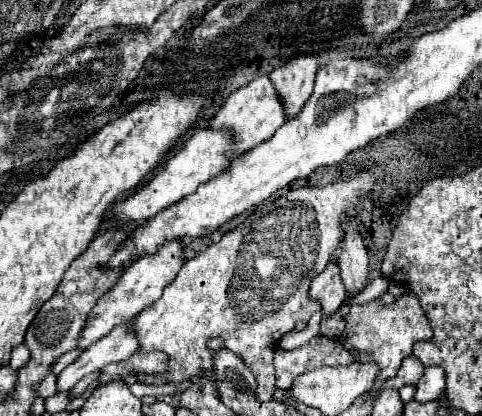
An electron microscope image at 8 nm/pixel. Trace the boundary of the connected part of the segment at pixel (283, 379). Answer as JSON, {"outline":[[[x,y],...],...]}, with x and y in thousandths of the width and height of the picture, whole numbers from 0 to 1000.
{"outline":[[[654,808],[637,827],[608,841],[575,841],[571,846],[571,894],[575,894],[575,933],[595,933],[604,918],[633,899],[637,889],[666,880],[703,880],[724,875],[732,865],[732,846],[703,841],[695,813]]]}

